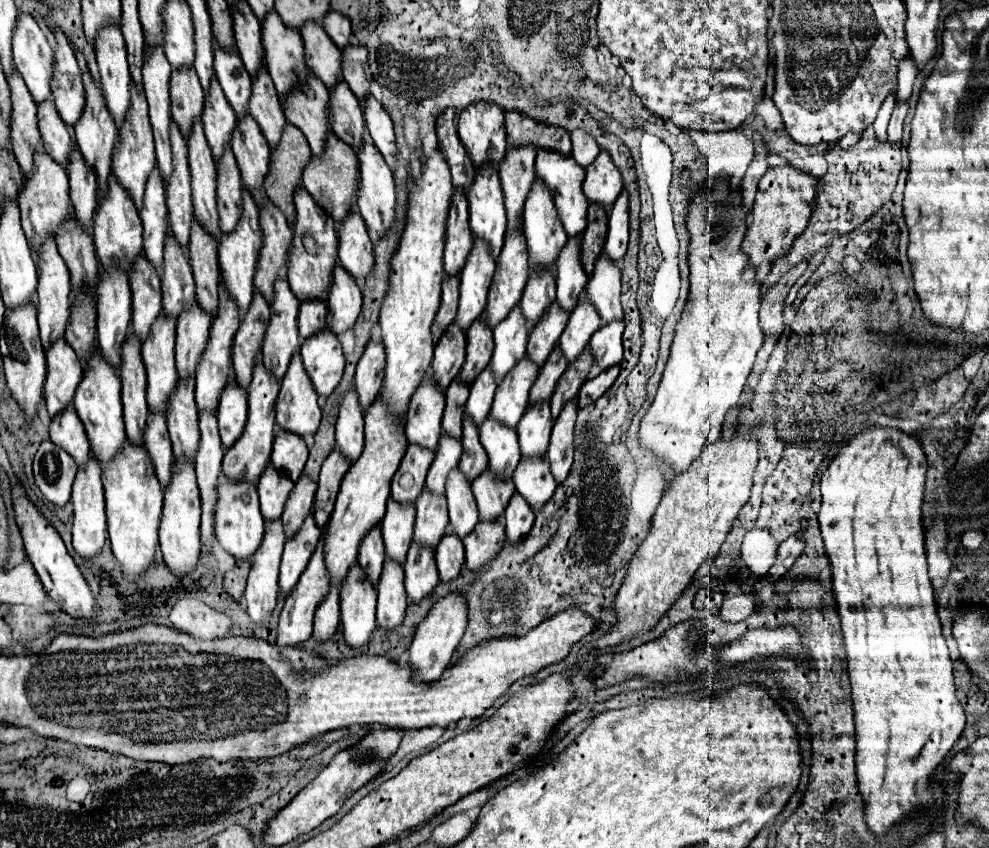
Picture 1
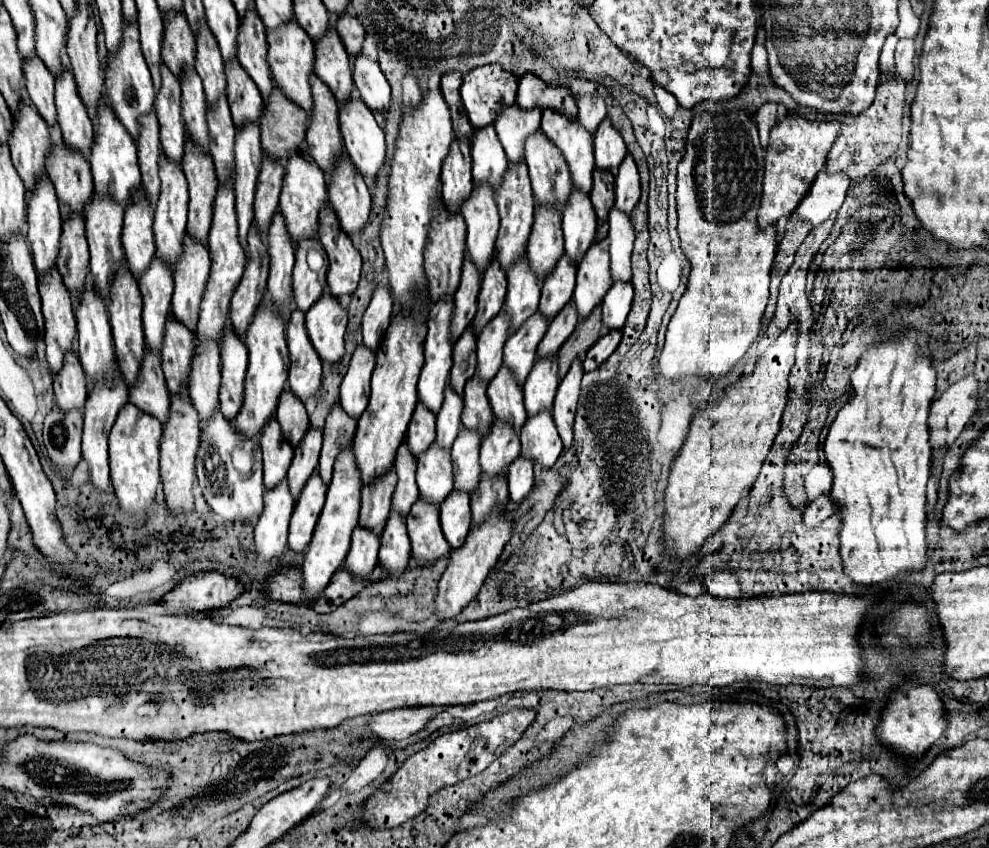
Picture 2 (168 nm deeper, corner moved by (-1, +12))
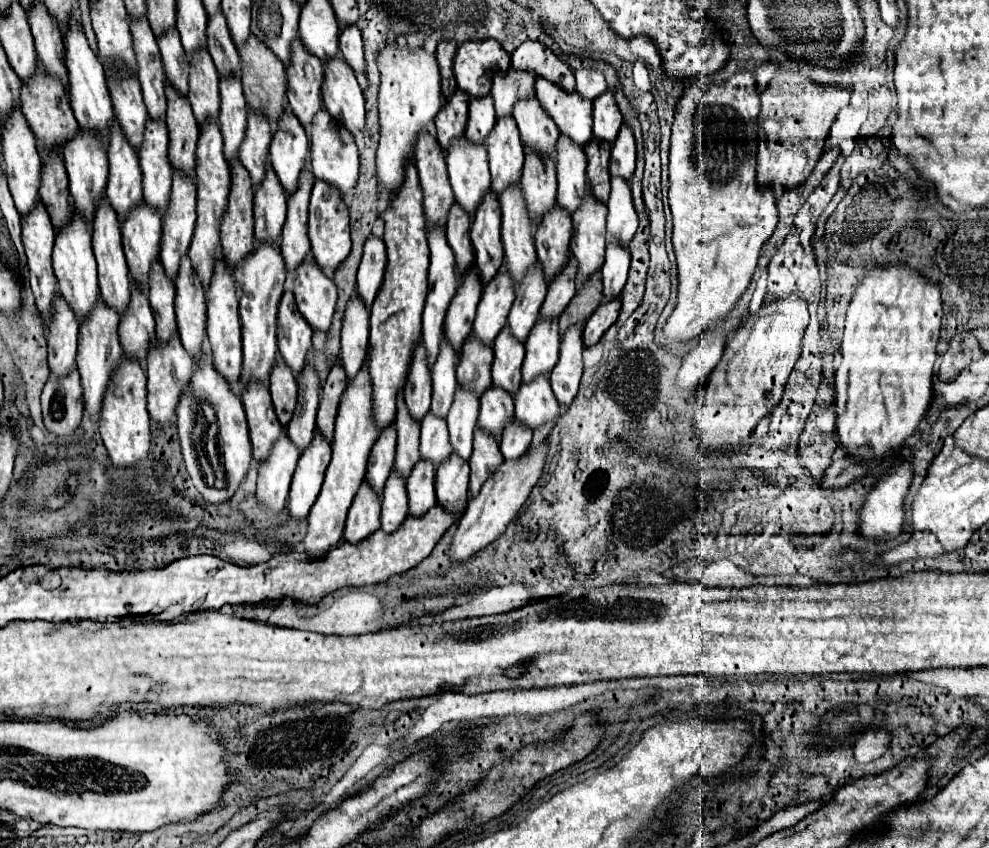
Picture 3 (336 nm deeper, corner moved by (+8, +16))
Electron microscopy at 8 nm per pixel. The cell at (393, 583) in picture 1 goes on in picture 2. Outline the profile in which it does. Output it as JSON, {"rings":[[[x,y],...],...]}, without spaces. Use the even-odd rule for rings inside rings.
{"rings":[[[391,510],[387,520],[387,528],[381,532],[381,548],[379,548],[379,564],[391,574],[399,576],[407,570],[411,560],[411,542],[407,536],[405,516]]]}

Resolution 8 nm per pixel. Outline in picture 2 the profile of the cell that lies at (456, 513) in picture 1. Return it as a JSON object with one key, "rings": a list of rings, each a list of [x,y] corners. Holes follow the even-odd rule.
{"rings":[[[461,426],[461,432],[455,438],[455,444],[451,446],[455,490],[463,490],[469,494],[475,492],[481,478],[479,444],[481,444],[481,434],[477,430],[467,430],[465,426]]]}

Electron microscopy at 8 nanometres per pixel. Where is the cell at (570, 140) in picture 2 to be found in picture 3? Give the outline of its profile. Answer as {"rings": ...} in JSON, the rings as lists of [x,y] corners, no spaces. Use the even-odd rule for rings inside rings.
{"rings":[[[536,78],[536,98],[540,102],[540,106],[544,108],[544,112],[554,120],[554,124],[558,126],[560,134],[574,140],[574,144],[584,146],[592,140],[592,102],[580,98],[576,92],[574,94],[566,94],[562,88],[550,84],[544,78]]]}

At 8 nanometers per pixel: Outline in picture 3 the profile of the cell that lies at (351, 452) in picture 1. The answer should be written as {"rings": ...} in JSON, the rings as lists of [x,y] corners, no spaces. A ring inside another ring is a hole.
{"rings":[[[354,294],[342,322],[340,362],[348,382],[360,372],[368,354],[368,324],[370,324],[368,318],[370,318],[370,312],[362,304],[362,300]]]}

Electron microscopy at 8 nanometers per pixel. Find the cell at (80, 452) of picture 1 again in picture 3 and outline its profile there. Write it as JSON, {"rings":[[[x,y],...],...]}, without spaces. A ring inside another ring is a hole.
{"rings":[[[54,298],[54,318],[48,324],[48,366],[52,376],[68,376],[76,368],[76,340],[78,322],[74,312],[62,300]]]}

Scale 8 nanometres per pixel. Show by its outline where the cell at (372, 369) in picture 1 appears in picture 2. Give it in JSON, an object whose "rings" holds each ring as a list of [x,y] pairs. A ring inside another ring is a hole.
{"rings":[[[383,284],[375,286],[375,292],[371,296],[371,302],[367,310],[363,312],[363,342],[373,352],[379,346],[379,340],[383,332],[387,330],[387,324],[393,316],[393,296],[391,290]]]}

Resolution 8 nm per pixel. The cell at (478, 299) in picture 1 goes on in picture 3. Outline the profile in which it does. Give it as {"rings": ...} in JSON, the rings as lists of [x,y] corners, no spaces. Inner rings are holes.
{"rings":[[[462,136],[450,146],[446,166],[456,204],[472,218],[490,188],[486,148],[482,144],[476,146]]]}

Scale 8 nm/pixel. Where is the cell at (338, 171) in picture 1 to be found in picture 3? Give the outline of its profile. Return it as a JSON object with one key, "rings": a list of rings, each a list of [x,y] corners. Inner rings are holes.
{"rings":[[[294,40],[292,60],[288,74],[288,104],[294,116],[302,122],[306,134],[310,134],[312,120],[322,110],[322,84],[324,64],[316,56],[310,56],[300,40]]]}

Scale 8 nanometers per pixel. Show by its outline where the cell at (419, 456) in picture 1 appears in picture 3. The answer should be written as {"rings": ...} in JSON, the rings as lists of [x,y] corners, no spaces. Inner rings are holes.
{"rings":[[[422,344],[414,350],[414,360],[410,364],[408,380],[404,384],[404,400],[408,406],[410,416],[416,422],[422,422],[422,418],[430,410],[430,398],[432,396],[432,380],[430,370],[426,368],[426,350]]]}

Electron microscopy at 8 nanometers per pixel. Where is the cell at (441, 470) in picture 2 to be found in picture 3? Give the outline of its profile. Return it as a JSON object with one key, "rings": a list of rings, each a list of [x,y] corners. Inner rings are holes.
{"rings":[[[428,414],[420,424],[420,458],[430,460],[434,468],[448,460],[452,454],[452,446],[448,442],[446,420]]]}

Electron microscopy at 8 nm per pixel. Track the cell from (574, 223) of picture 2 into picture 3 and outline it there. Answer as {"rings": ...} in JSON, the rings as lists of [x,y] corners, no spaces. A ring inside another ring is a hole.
{"rings":[[[566,136],[558,138],[556,156],[556,176],[558,176],[558,196],[556,202],[570,214],[574,214],[586,196],[586,154]]]}

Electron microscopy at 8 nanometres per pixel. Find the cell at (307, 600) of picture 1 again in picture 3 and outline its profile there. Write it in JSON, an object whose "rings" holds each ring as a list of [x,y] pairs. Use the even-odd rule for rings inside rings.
{"rings":[[[364,364],[364,368],[358,372],[358,376],[352,380],[352,384],[348,384],[348,388],[342,396],[342,404],[338,408],[338,420],[336,420],[336,428],[334,428],[332,460],[326,468],[326,478],[324,478],[320,496],[308,514],[308,532],[302,540],[302,548],[312,558],[324,556],[330,548],[334,548],[340,542],[348,508],[364,480],[368,454],[370,454],[376,438],[378,438],[378,430],[374,428],[374,420],[372,420],[372,386],[370,386],[370,376],[368,376],[366,364]]]}

